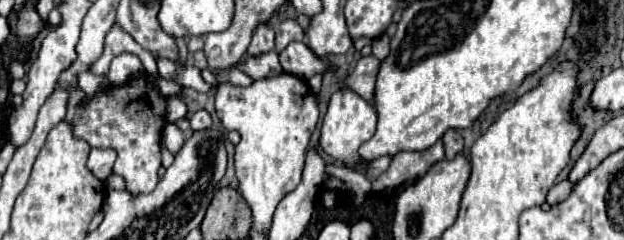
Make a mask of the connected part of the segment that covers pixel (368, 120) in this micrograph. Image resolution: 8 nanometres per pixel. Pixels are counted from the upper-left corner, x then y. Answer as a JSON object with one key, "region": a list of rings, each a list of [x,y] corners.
{"region":[[[340,89],[328,101],[328,111],[322,119],[322,129],[320,129],[320,147],[330,157],[340,159],[352,169],[358,169],[360,167],[358,147],[364,141],[368,141],[368,137],[374,135],[374,121],[376,121],[376,109],[368,101],[364,101],[352,89]]]}

